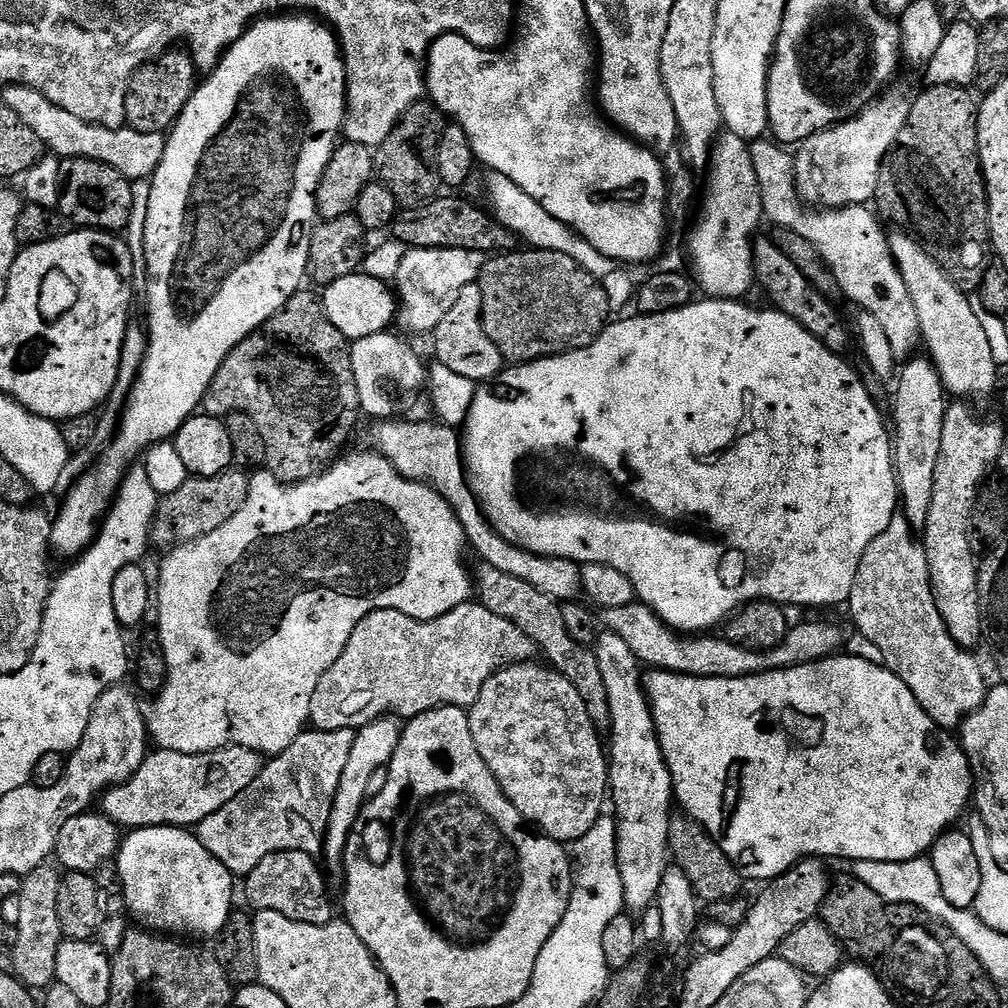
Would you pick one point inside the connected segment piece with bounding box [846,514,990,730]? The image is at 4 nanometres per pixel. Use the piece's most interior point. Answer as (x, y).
(892, 602)

